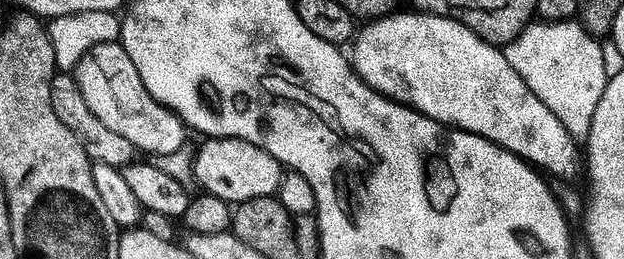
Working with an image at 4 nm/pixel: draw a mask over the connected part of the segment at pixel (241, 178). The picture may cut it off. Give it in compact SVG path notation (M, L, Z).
M208 138L207 143L196 154L193 159L193 179L203 186L202 190L206 194L217 197L229 205L248 203L254 199L272 198L282 187L285 178L285 168L283 164L277 162L268 151L261 147L254 147L240 139L212 139Z

